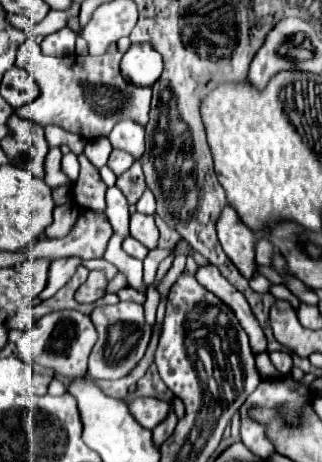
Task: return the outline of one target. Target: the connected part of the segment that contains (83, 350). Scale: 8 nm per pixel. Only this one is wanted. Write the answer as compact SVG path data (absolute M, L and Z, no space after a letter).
M62 310L62 312L50 312L42 316L30 330L32 338L32 352L34 362L52 368L56 374L62 376L84 376L86 374L86 362L90 356L90 350L96 342L96 330L92 320L76 310Z

